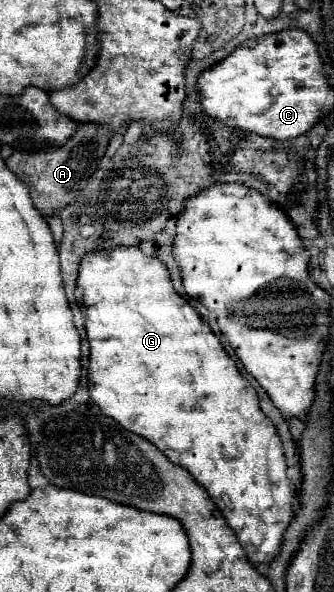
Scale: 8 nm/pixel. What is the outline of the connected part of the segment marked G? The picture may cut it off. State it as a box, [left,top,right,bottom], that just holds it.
[75,247,297,565]

